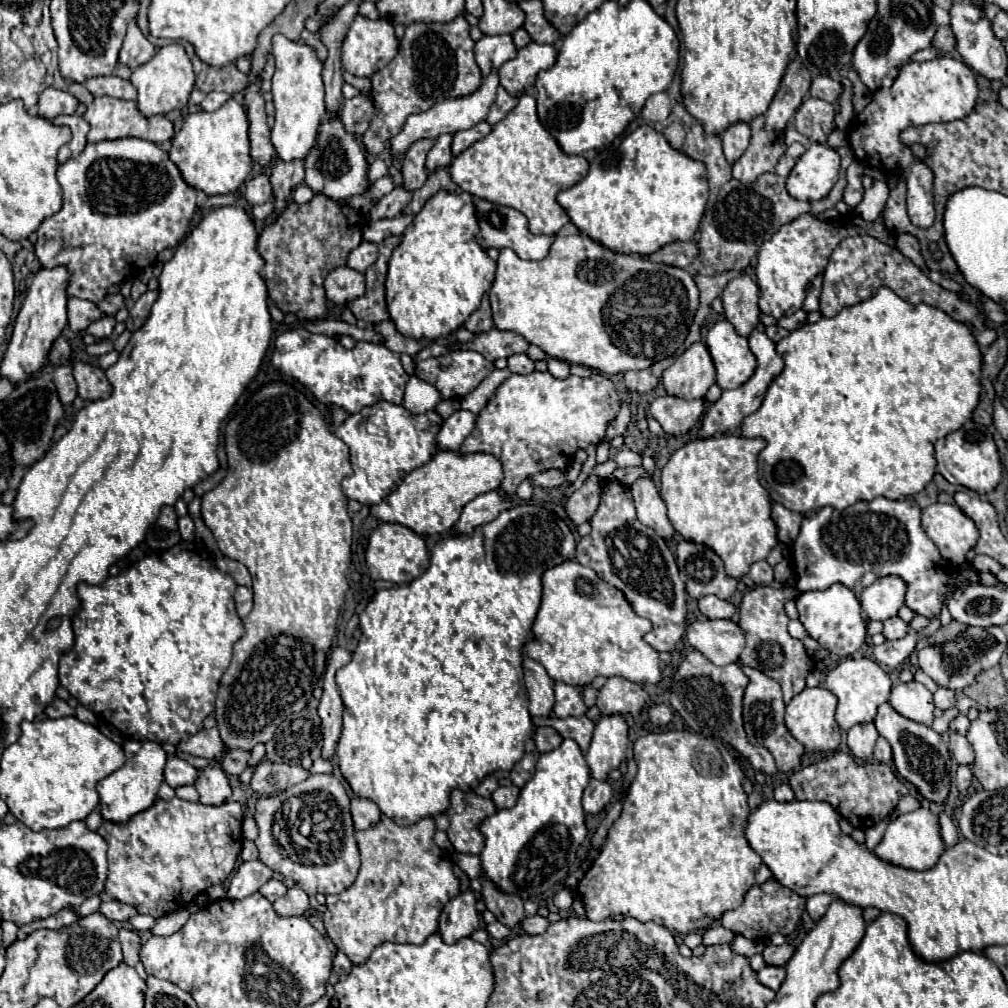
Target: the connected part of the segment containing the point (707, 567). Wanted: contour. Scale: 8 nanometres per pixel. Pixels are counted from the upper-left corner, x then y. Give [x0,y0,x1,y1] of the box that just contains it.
[677,540,737,600]

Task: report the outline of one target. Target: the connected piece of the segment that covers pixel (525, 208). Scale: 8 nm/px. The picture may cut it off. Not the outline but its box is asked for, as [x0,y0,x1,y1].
[449,94,589,236]

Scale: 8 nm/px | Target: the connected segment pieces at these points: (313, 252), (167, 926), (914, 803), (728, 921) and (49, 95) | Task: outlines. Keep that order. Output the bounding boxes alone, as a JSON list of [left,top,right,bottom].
[[257,194,367,320],[151,908,189,936],[895,796,921,816],[721,878,805,942],[39,88,79,120]]

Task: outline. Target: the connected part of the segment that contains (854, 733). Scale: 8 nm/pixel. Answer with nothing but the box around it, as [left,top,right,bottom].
[847,724,879,760]

